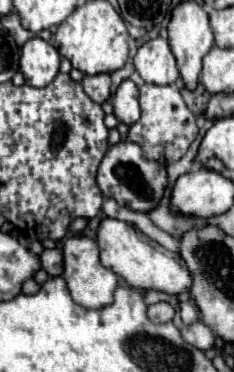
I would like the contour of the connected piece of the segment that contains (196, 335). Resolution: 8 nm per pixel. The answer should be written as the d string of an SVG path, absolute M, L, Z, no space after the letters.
M194 323L194 325L186 325L182 329L182 337L186 343L198 347L200 351L208 351L214 347L214 333L210 327L206 327L204 323Z

